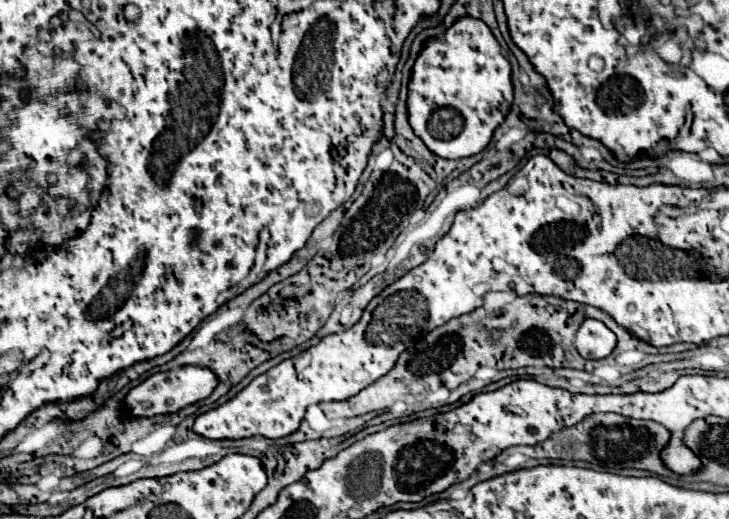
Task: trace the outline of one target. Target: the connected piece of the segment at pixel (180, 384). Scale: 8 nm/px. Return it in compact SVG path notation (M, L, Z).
M182 366L176 370L168 370L168 372L158 372L128 392L126 410L132 416L172 414L194 402L208 398L216 386L218 386L218 376L206 366Z

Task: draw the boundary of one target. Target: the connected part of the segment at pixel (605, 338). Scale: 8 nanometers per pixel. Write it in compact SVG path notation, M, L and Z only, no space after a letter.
M588 318L580 324L574 344L582 358L600 360L610 356L612 350L616 348L616 334L604 322Z

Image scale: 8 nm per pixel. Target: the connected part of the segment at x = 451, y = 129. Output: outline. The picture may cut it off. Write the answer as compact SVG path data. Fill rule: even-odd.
M466 16L446 32L444 44L428 40L418 56L408 86L408 120L434 154L458 160L474 156L488 146L494 130L504 122L512 100L510 62L504 60L498 40L482 20ZM434 112L438 114L436 132L430 130Z

